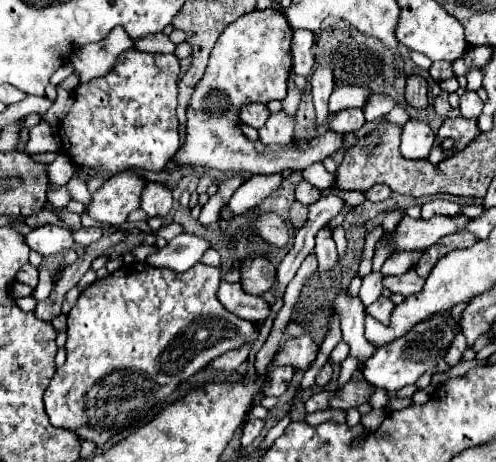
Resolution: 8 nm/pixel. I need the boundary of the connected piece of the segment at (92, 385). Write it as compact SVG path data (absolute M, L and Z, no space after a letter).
M132 262L114 274L90 284L68 314L66 362L50 380L44 392L44 406L50 422L56 428L66 428L78 434L80 440L90 440L104 446L112 436L126 430L146 398L170 396L182 382L204 370L214 358L242 348L254 346L260 336L260 324L242 320L218 302L218 288L222 282L220 268L194 264L188 272L170 272L166 268L152 268L146 262Z

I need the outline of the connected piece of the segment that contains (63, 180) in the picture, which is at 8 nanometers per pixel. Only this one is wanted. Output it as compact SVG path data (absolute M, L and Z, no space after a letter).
M60 152L58 158L48 165L47 172L49 185L56 187L64 186L73 176L73 173L75 172L75 166L70 163L70 158L65 155L66 154L63 152Z

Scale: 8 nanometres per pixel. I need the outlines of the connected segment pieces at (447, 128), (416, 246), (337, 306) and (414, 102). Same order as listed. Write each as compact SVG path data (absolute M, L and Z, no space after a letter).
M462 116L454 120L446 118L436 134L436 142L432 146L428 160L432 164L438 164L454 156L456 152L462 152L472 140L476 140L478 134L480 134L480 128L476 128L476 120L468 120Z
M406 216L394 234L394 248L396 250L428 250L440 238L462 230L470 222L468 216L434 216L430 220L414 220Z
M338 290L334 298L334 310L340 318L342 340L350 346L350 356L358 358L358 370L364 366L364 360L372 356L376 350L372 342L364 336L364 320L366 320L366 306L362 304L360 296L350 296L348 290Z
M414 74L406 80L406 102L410 108L418 108L418 104L428 104L428 84L426 78Z

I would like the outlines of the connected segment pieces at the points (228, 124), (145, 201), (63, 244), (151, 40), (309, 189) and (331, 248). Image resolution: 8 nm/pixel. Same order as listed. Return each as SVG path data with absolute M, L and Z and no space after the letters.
M252 10L236 24L220 34L214 50L210 52L208 68L196 84L188 112L186 112L186 138L182 148L168 164L190 164L216 170L276 174L286 168L304 170L314 162L322 162L344 148L344 134L328 130L316 136L310 144L264 146L252 142L240 132L240 108L252 102L284 100L288 92L288 78L292 72L292 28L276 10Z
M146 182L144 192L140 196L140 208L152 218L152 216L166 216L172 208L172 190L156 184L156 182Z
M46 224L46 226L34 228L26 236L26 244L32 250L40 252L42 256L50 256L50 254L64 254L64 252L68 252L74 246L74 240L72 240L72 232L68 228Z
M158 32L156 36L144 36L144 40L136 40L134 46L142 52L174 52L176 48L164 32Z
M300 182L296 186L296 200L300 200L302 204L314 204L322 198L322 192L318 188L314 188L312 184L308 182Z
M322 228L318 234L316 234L316 256L318 256L318 272L322 276L330 274L336 266L338 266L338 252L336 252L336 244L330 236L330 230L328 228Z

